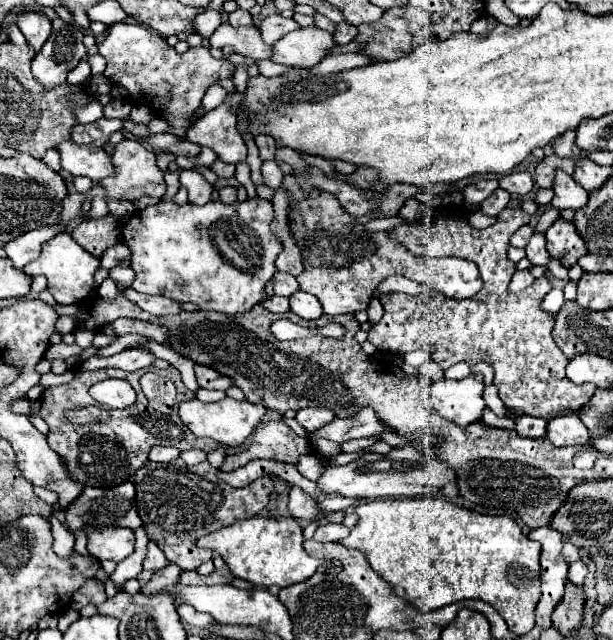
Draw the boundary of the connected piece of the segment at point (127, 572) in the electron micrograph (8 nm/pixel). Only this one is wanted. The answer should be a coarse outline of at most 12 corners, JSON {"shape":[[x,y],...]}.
{"shape":[[139,528],[137,548],[111,574],[117,592],[127,580],[139,576],[149,538]]}

